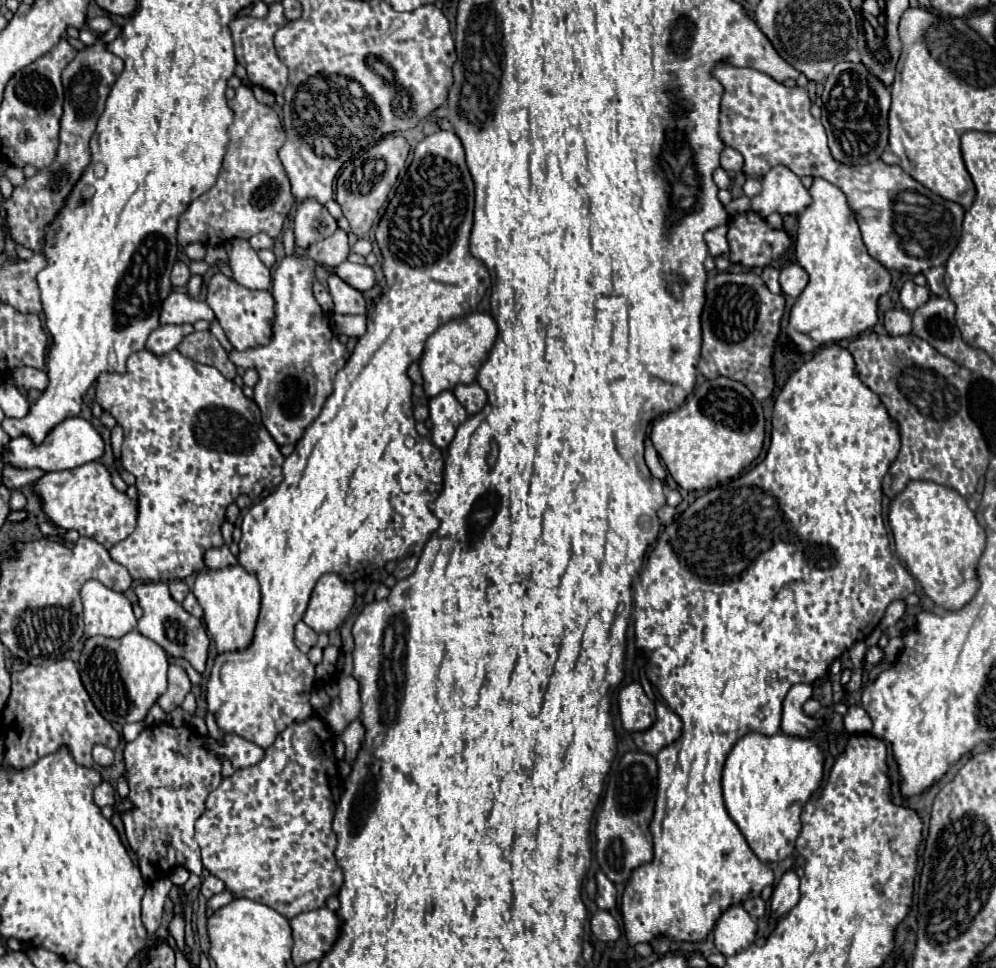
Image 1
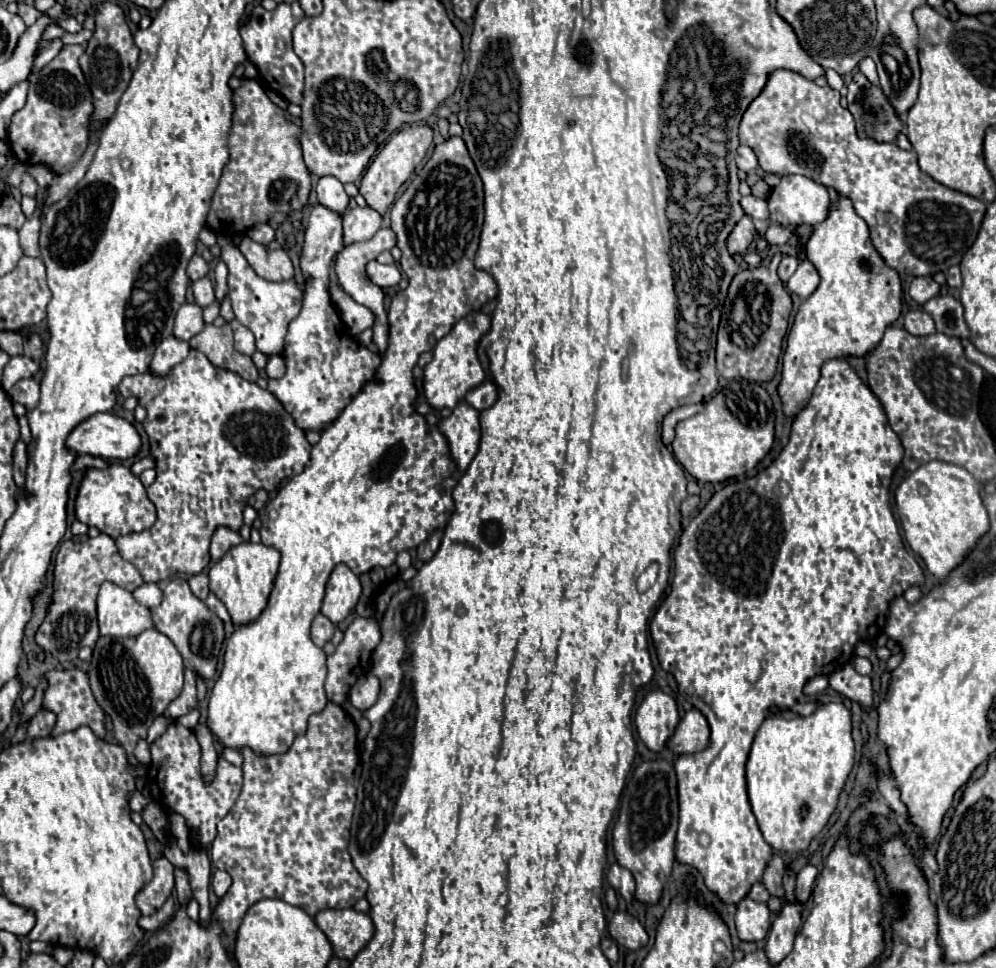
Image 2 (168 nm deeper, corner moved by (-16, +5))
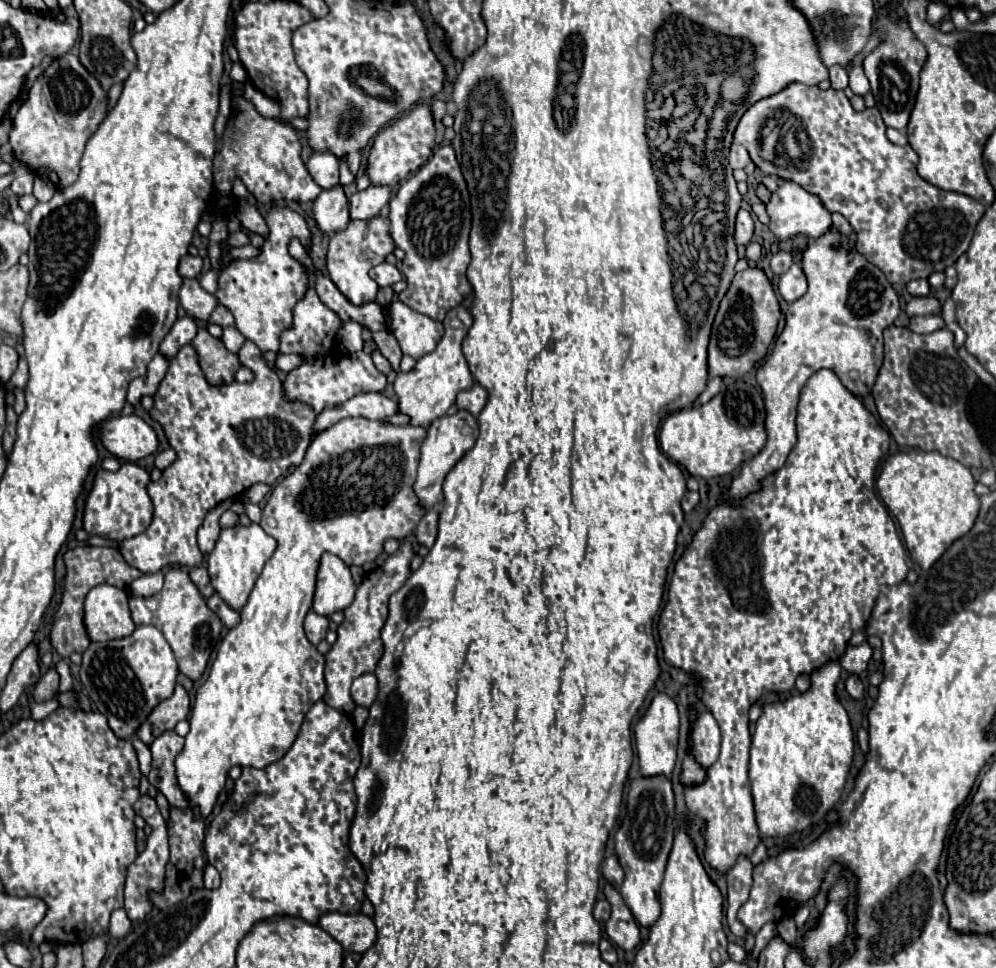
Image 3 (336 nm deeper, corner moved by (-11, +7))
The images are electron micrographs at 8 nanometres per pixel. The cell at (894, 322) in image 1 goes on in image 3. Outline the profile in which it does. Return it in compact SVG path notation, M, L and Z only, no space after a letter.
M927 314L927 316L915 316L909 322L909 328L917 334L931 334L935 330L945 328L945 322L939 314Z

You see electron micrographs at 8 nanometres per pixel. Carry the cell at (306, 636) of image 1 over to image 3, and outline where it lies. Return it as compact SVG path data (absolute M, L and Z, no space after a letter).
M313 610L305 616L305 634L307 634L307 638L309 638L311 644L317 646L325 638L327 628L329 628L329 618L319 616Z

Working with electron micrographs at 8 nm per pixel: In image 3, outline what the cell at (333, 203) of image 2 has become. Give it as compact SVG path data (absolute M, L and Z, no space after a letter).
M331 150L313 152L307 162L307 170L313 176L313 180L325 190L331 188L331 184L339 182L339 162L337 156L331 154Z

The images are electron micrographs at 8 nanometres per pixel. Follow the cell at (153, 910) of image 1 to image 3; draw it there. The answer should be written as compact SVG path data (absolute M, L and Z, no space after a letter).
M123 908L115 910L115 912L111 914L109 932L107 932L107 934L109 934L111 938L123 938L123 936L129 932L129 928L131 928L131 920L127 918L125 910L123 910Z

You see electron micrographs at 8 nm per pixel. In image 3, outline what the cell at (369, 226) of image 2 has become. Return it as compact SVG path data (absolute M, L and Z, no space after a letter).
M371 184L369 188L355 192L355 194L349 198L349 202L351 202L351 206L349 206L351 218L369 220L369 218L377 216L379 210L389 202L391 190L393 190L391 186Z

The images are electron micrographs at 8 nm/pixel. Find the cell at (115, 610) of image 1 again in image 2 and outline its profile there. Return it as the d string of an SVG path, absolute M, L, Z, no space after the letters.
M114 582L100 586L98 622L102 636L136 636L154 626L150 610L140 606L132 592Z

